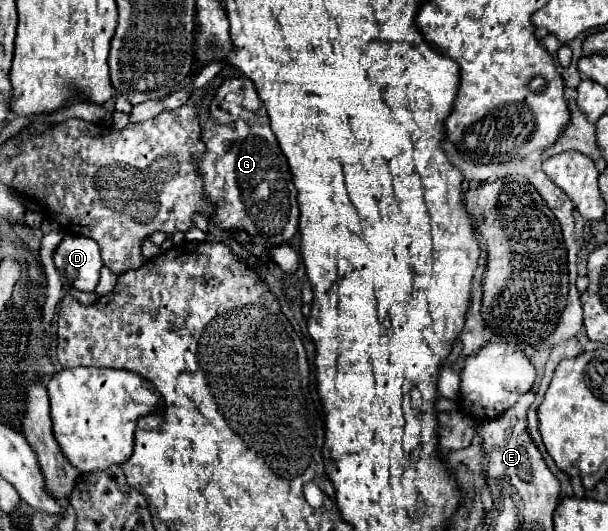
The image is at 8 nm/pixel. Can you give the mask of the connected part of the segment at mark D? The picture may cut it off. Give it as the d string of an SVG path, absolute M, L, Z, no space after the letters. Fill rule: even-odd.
M67 236L59 242L53 254L53 262L63 278L71 286L83 292L93 292L99 282L101 250L95 240L85 236Z

